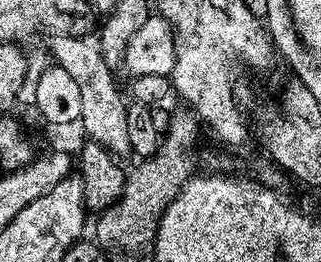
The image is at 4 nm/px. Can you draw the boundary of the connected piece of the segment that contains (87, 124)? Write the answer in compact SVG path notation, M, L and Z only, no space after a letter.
M53 36L52 58L55 64L70 75L80 86L80 120L79 128L88 132L88 141L96 141L103 149L107 149L113 155L127 154L129 152L128 140L126 139L126 123L124 114L126 112L126 101L118 90L112 86L111 70L99 55L95 44L87 45L87 40L73 39L70 37Z

